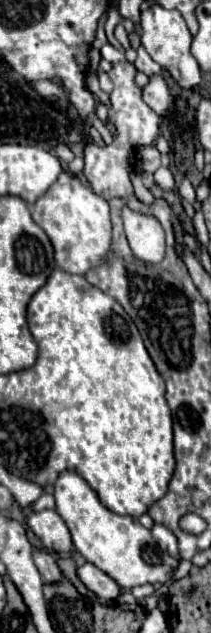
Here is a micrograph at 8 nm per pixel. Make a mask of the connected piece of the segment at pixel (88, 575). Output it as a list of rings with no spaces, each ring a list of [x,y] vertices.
[[[84,563],[82,567],[78,567],[78,577],[98,597],[116,599],[120,595],[120,587],[116,585],[116,581],[110,579],[104,571],[94,567],[92,563]]]

